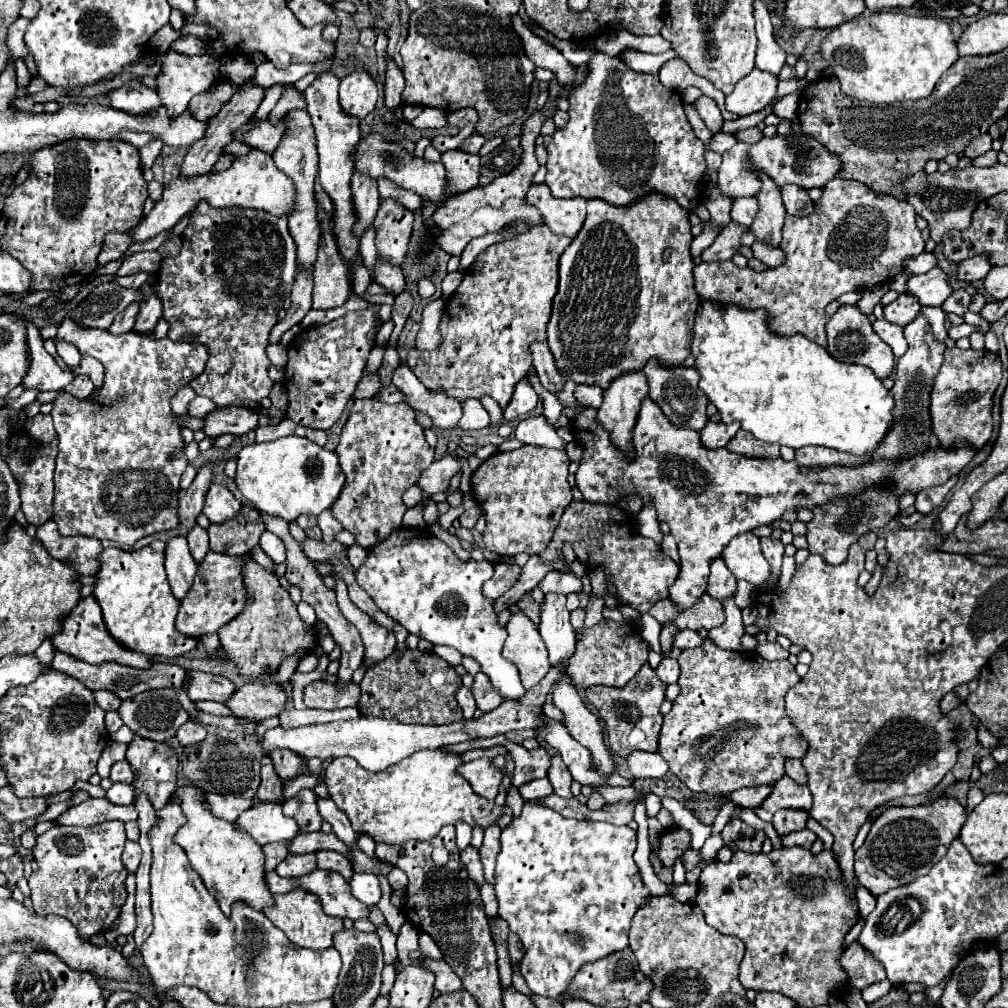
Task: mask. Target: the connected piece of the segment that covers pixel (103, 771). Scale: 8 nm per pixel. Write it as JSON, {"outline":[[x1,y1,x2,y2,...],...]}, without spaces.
{"outline":[[110,741,106,745,106,749,102,751,102,757,98,761,98,775,100,777,108,777,112,765,120,759,126,757,126,745,124,743,116,743,116,741]]}

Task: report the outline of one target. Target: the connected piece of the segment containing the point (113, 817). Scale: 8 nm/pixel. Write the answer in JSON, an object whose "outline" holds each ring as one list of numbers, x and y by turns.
{"outline":[[106,797,94,799,70,807,64,815,60,815,56,821,60,825,80,825,80,827,92,827,100,825,104,821,136,821,138,815,132,805,114,805]]}

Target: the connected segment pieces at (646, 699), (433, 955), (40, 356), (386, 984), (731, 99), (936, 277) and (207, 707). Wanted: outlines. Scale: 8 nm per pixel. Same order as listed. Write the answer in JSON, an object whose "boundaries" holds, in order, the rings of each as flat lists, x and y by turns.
{"boundaries":[[[644,663,640,671,624,687,592,685,586,689,586,699,592,703,604,723,608,735,608,747,612,753,626,757,630,751,658,751,658,733,662,727,660,705,664,701,666,685,656,677,650,663]],[[420,933,420,947,418,947,418,951,420,953,426,953,430,959,438,959,438,961,444,961,444,953,436,947,436,943,428,937,428,935,424,935,424,933]],[[32,325,28,331,28,343,32,351,32,365,28,375,22,379,22,387,38,391,62,391,74,379,74,375,60,369,54,357,46,353,44,339,40,337,40,329,36,325]],[[386,965,384,971,382,971,382,995,388,993,392,989,392,983,394,983,394,977,396,977,396,969,392,965]],[[754,67,744,79,740,79,734,91,726,97,726,109,734,115,750,115,764,109,776,97,778,77]],[[934,267,922,275,912,277,906,291,918,297,920,305,942,305,952,295,948,279,950,277,940,267]],[[198,701,196,707,204,713,212,713,212,715,230,715,230,711,222,703,216,703,216,701]]]}

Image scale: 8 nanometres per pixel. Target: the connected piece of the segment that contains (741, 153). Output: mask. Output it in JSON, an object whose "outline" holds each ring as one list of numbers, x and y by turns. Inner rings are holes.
{"outline":[[798,119,792,123,792,135,790,137,782,137,782,135,774,135,774,137,762,137,758,143,750,145,750,143,742,143,738,141,730,151,726,151,724,161,718,169,718,189,722,191,722,195,730,197,732,201,740,199,740,197,756,197,760,193,760,173,768,175,778,187,786,185,786,183,794,183,800,185,804,189,814,189,814,187,824,187,828,181,832,181,834,177,838,177,840,173,840,157,830,153,828,147,824,147,818,139,814,139,812,135,806,135,802,131,802,125,798,123],[794,163,800,163,802,171,796,171]]}

